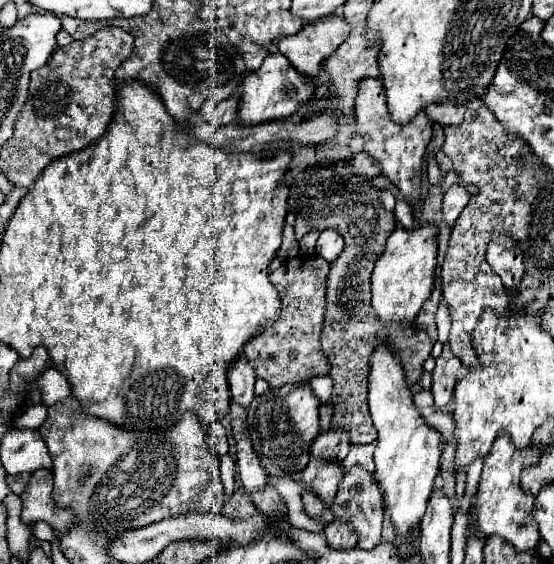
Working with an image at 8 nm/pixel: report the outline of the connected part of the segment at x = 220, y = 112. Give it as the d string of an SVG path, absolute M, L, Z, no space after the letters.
M232 94L230 98L226 98L222 102L202 104L200 114L202 114L204 122L208 122L210 126L218 128L218 126L226 126L226 124L234 122L236 108L238 108L238 94Z

